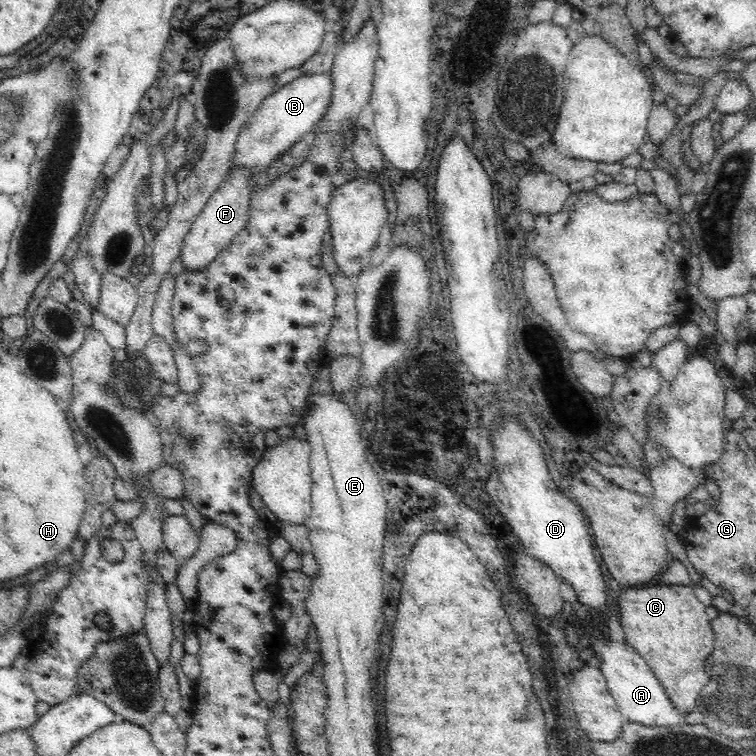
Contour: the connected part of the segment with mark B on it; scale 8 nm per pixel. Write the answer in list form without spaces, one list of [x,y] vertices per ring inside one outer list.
[[[302,73],[292,82],[272,91],[240,128],[231,165],[250,170],[252,177],[260,171],[265,171],[280,154],[284,154],[292,145],[302,140],[305,134],[314,130],[327,112],[332,98],[331,92],[330,74],[323,73]]]

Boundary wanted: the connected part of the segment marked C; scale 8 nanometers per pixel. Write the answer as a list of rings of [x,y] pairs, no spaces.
[[[657,583],[624,587],[618,607],[625,640],[660,678],[672,706],[684,716],[695,710],[698,695],[710,678],[704,672],[704,660],[712,654],[714,634],[706,606],[696,598],[694,587]]]

